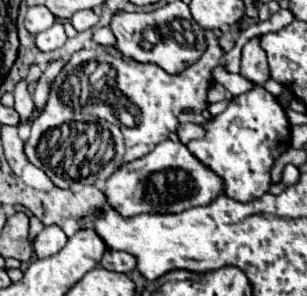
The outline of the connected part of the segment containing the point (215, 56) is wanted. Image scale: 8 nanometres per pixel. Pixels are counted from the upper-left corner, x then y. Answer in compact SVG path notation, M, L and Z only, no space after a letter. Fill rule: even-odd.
M204 32L206 40L208 40L208 50L206 54L202 54L200 62L196 62L194 66L190 66L190 70L186 70L186 74L180 76L170 76L166 74L162 68L158 66L146 66L140 62L134 62L122 54L118 54L118 50L112 47L104 47L105 60L116 70L116 88L138 108L138 116L136 116L136 126L126 130L126 154L122 162L128 160L138 160L142 156L146 156L148 152L154 150L154 146L158 142L164 142L168 138L170 132L176 130L178 126L178 114L182 114L184 108L192 108L194 112L202 112L204 104L206 104L206 92L212 84L212 68L220 64L222 60L222 50L218 46L218 40L214 38L212 32Z

